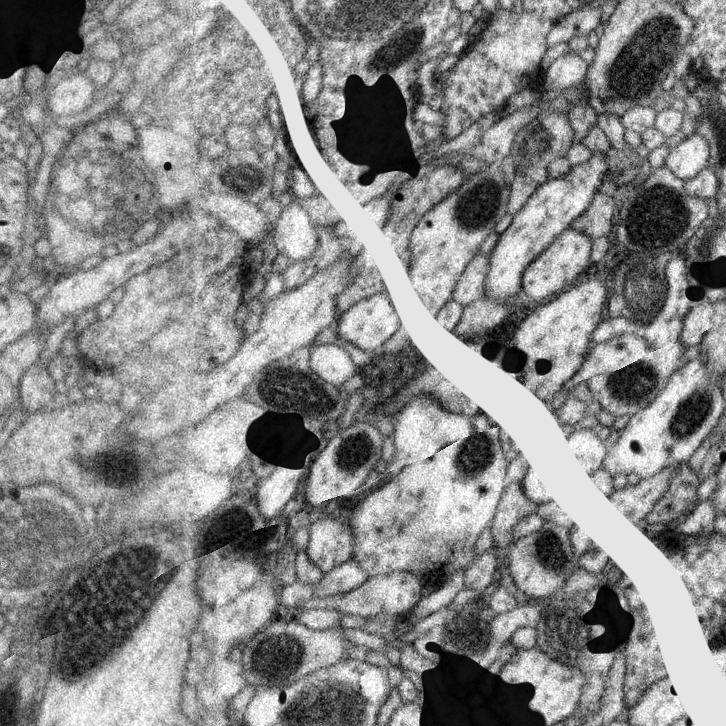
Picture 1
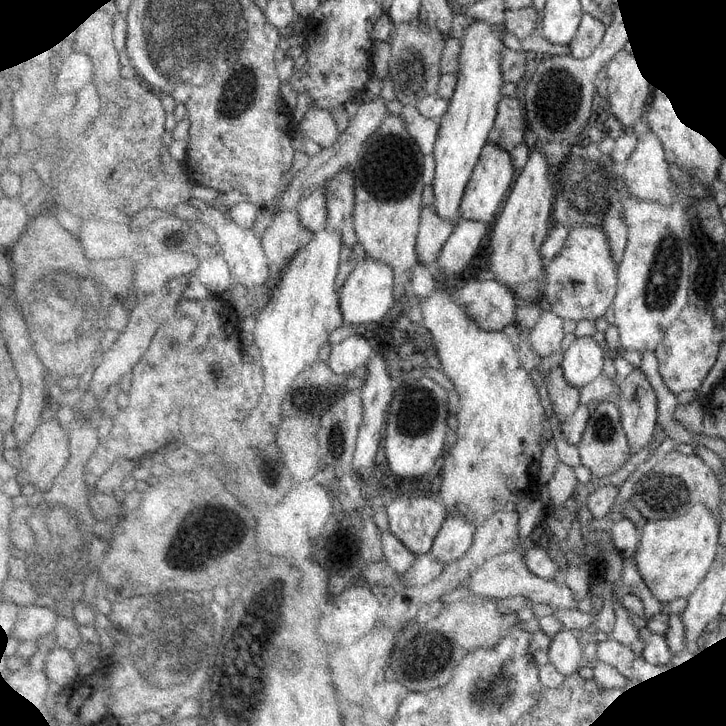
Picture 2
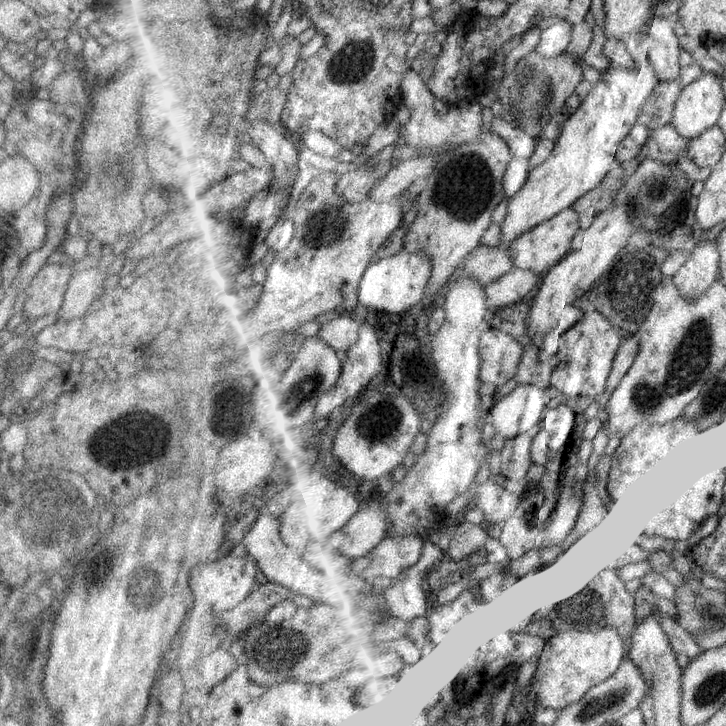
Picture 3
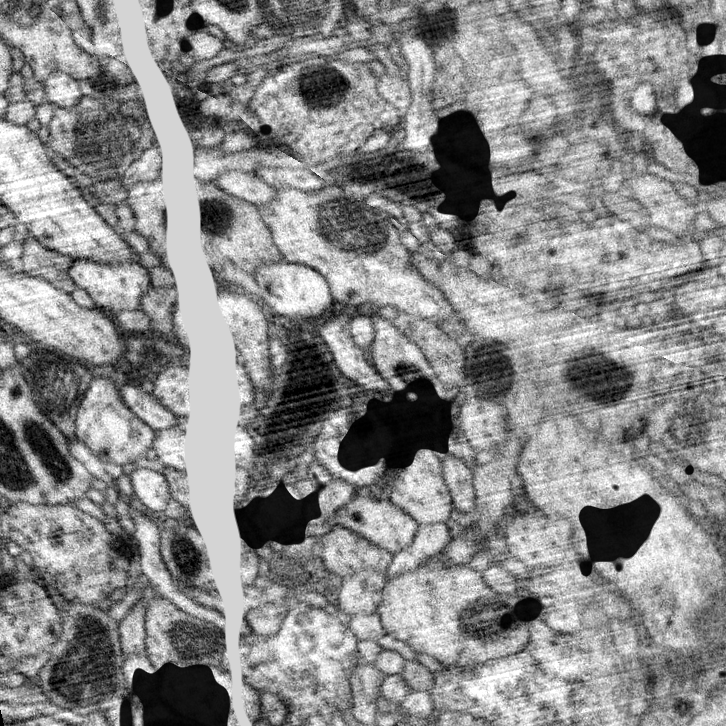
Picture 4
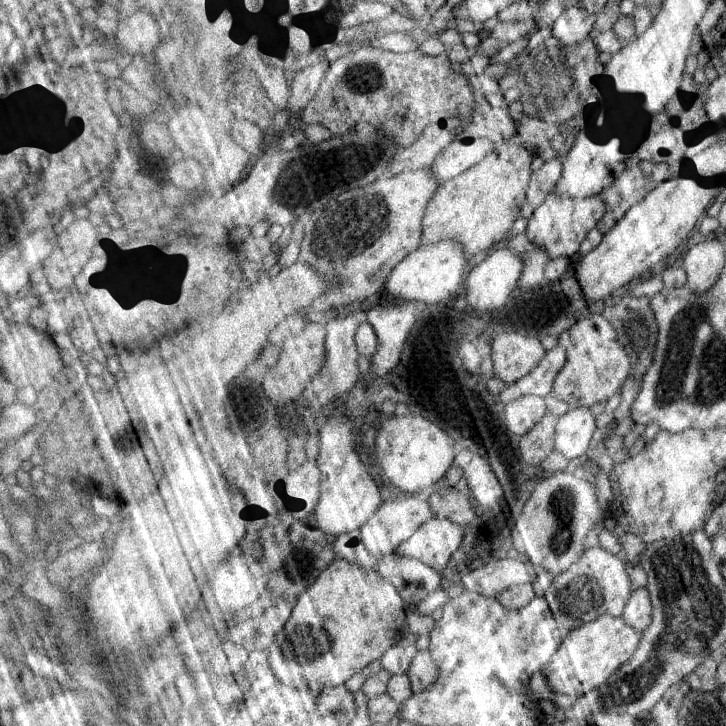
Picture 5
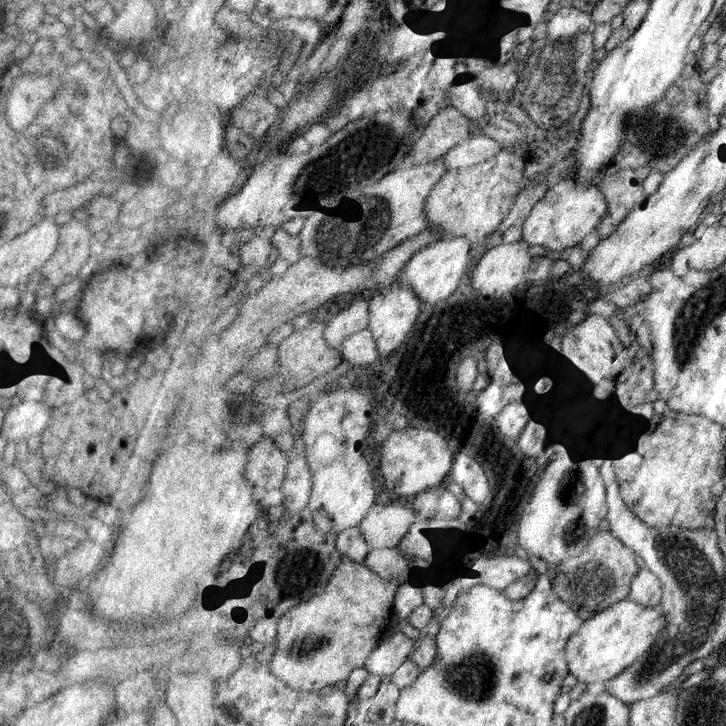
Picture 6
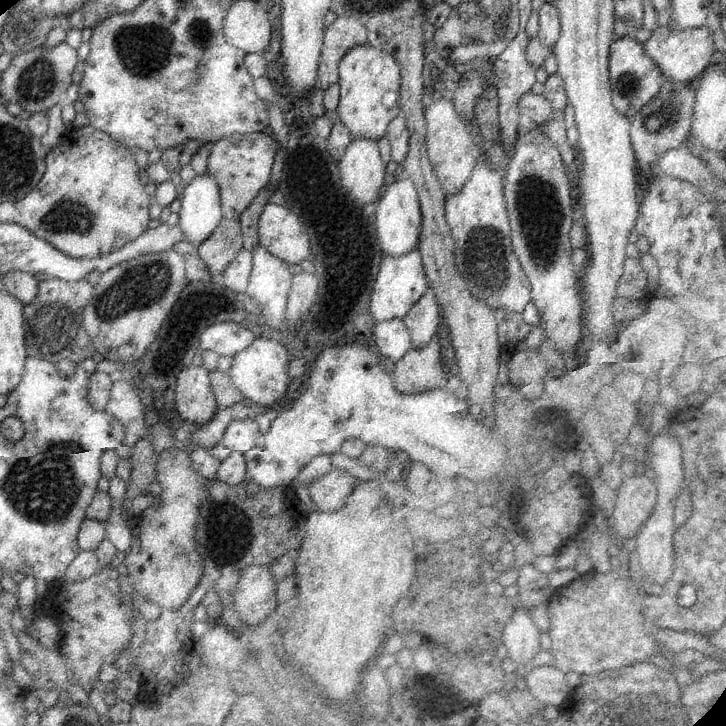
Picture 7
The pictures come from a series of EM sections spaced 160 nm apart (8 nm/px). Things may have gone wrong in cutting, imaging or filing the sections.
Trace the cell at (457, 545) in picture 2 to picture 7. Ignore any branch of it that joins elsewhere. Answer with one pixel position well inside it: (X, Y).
(240, 437)

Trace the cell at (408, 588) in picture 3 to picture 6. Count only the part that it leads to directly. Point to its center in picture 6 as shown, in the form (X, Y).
(390, 564)

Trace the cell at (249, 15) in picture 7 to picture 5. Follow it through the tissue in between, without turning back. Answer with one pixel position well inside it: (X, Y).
(704, 266)

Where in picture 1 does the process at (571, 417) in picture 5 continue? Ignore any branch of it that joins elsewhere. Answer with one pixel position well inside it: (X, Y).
(583, 454)

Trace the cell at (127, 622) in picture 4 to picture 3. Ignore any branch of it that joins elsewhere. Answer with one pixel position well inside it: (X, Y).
(646, 603)

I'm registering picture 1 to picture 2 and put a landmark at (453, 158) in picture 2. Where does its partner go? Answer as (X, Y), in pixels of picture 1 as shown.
(542, 218)

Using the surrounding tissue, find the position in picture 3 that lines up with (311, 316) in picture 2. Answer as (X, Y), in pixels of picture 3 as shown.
(323, 285)

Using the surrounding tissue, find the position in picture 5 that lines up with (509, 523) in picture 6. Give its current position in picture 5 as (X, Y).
(503, 531)

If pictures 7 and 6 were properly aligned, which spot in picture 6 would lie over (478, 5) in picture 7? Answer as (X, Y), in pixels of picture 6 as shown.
(567, 64)

